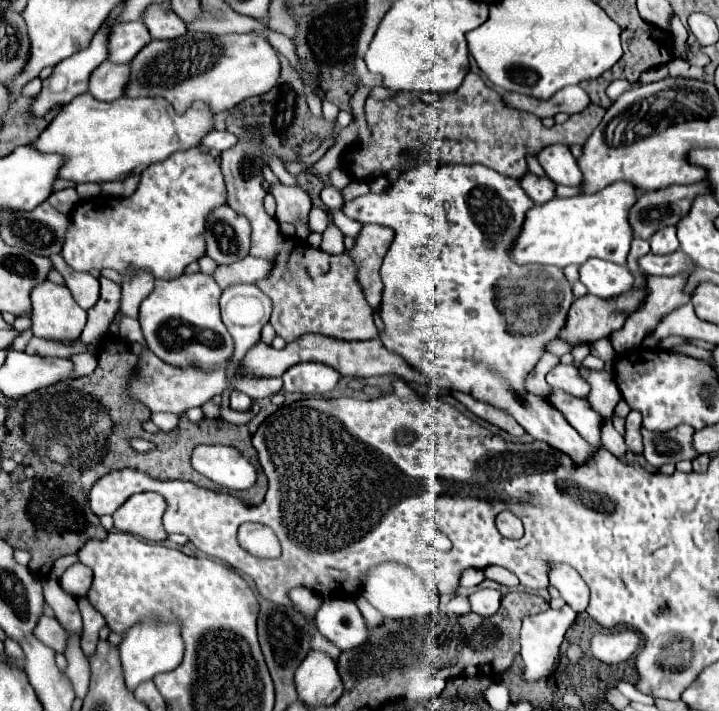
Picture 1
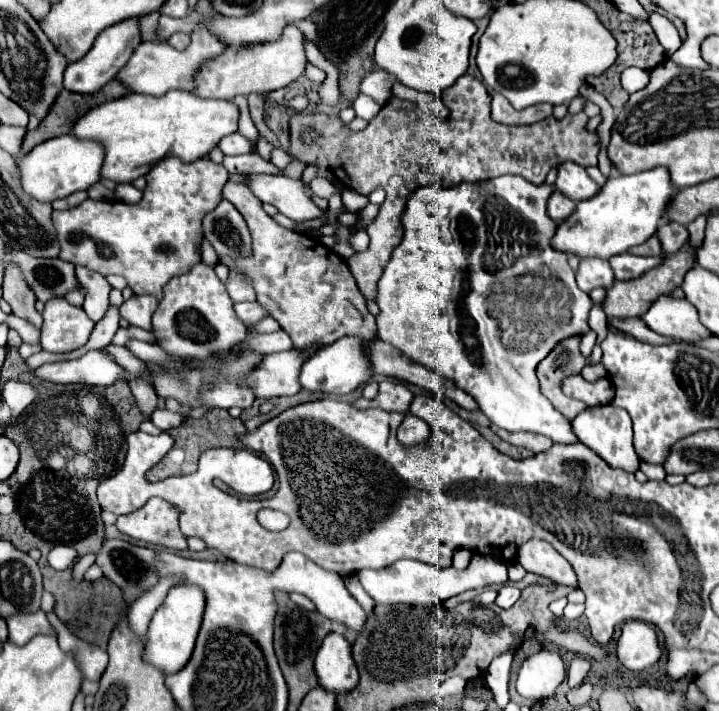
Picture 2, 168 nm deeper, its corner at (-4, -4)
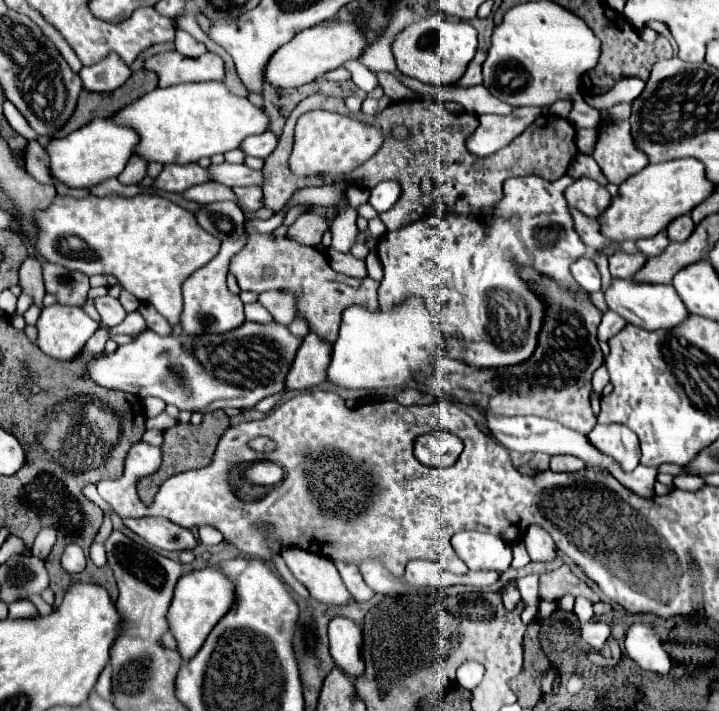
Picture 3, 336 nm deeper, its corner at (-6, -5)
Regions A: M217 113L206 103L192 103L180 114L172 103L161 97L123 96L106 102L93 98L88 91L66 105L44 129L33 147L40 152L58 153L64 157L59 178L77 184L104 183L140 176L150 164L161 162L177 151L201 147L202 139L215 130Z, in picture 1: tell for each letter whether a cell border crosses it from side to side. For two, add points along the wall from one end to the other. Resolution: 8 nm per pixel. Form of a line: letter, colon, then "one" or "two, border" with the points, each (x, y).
A: one

